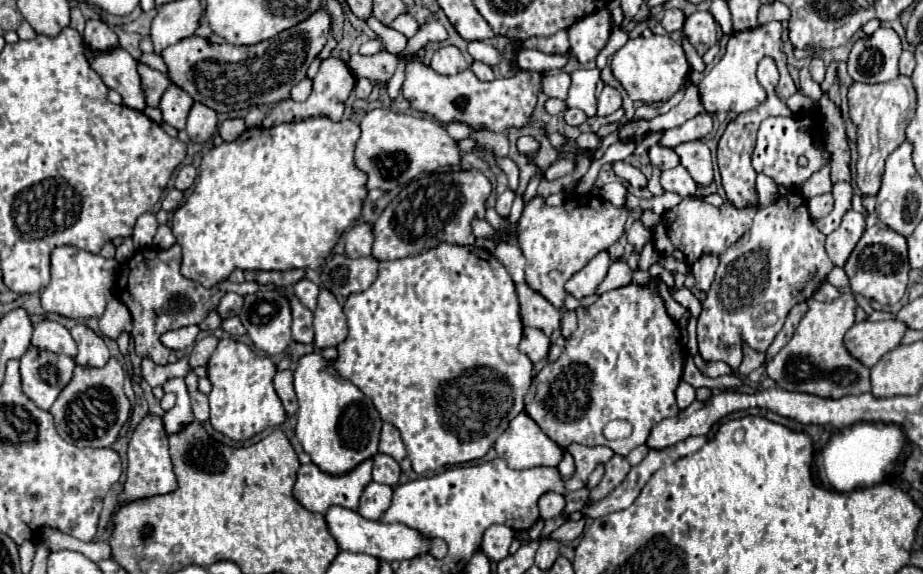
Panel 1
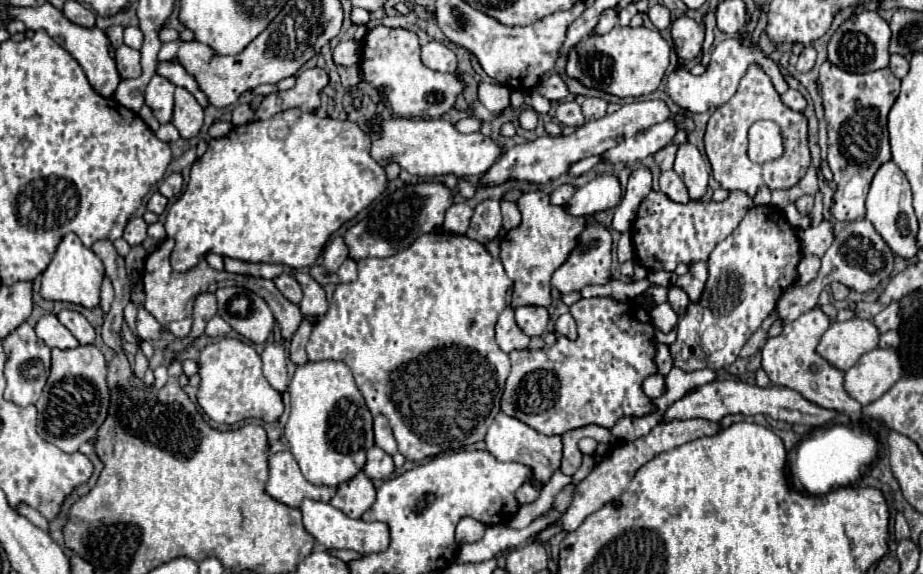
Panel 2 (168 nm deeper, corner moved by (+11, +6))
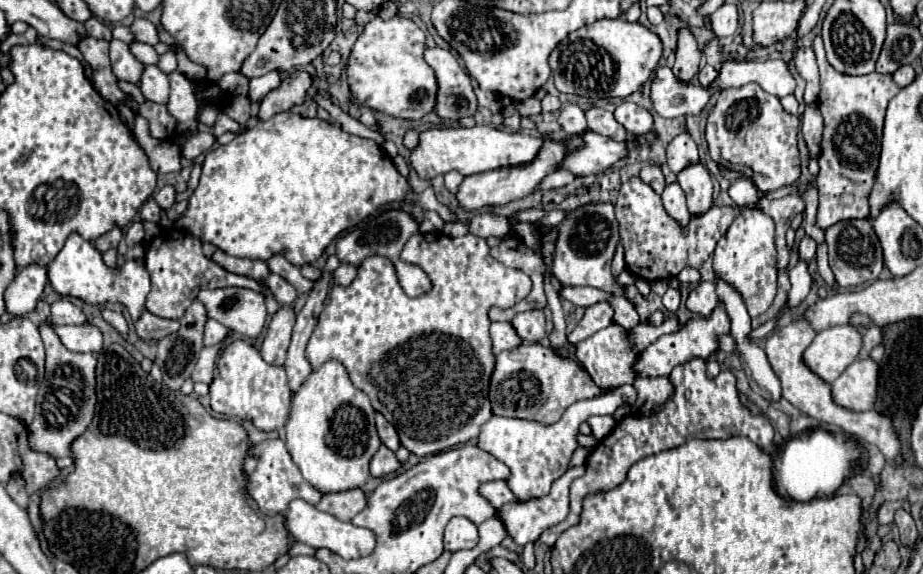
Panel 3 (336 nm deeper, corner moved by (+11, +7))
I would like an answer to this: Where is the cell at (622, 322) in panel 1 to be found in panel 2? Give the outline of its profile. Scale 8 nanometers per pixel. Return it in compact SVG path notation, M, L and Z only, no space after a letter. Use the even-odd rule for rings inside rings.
M581 298L577 300L571 308L571 314L577 322L577 340L569 340L567 336L557 336L557 342L551 346L551 348L543 348L543 350L513 350L509 356L511 356L511 372L509 372L509 378L507 378L507 384L505 384L505 392L503 392L503 400L501 400L501 410L507 414L507 416L515 416L517 420L525 422L527 426L535 428L539 434L545 434L545 436L561 436L569 430L575 430L575 428L581 428L581 426L589 426L589 424L597 424L597 426L605 426L607 430L611 430L617 420L621 418L641 418L641 416L647 416L647 414L653 414L657 408L653 404L653 400L649 396L645 396L645 392L641 390L641 382L653 374L657 374L657 364L655 364L655 326L653 326L653 320L651 320L651 314L639 306L637 302L633 300L625 300L625 302L619 302L619 300L613 300L613 298Z

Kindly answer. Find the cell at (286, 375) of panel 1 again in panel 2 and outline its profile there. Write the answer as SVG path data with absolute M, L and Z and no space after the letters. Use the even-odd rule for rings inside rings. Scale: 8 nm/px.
M267 344L261 358L263 358L263 376L267 378L267 382L277 392L285 392L287 382L289 382L289 374L285 368L283 344Z

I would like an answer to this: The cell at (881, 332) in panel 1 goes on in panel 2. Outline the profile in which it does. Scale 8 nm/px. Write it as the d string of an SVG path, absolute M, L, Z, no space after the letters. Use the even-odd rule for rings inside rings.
M845 320L833 322L823 334L817 352L841 370L849 370L865 352L873 350L879 342L879 330L871 320Z

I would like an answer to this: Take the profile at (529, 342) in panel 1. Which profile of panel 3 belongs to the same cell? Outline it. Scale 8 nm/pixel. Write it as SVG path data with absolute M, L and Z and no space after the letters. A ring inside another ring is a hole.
M491 323L491 341L495 355L521 345L521 337L515 333L511 323Z

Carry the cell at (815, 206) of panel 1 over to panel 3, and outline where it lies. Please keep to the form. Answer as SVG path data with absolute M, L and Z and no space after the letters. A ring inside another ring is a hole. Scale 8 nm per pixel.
M787 195L783 199L759 199L759 209L763 213L767 213L773 221L775 221L775 249L777 249L777 267L781 271L787 269L789 263L789 249L785 243L785 231L789 229L789 223L793 219L793 215L803 213L805 205L801 201L799 195Z

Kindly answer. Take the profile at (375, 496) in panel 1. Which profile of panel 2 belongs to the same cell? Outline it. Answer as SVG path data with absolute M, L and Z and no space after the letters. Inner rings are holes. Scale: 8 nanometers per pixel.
M363 472L355 474L351 480L339 484L339 490L331 504L345 512L349 518L361 518L375 502L375 486Z

